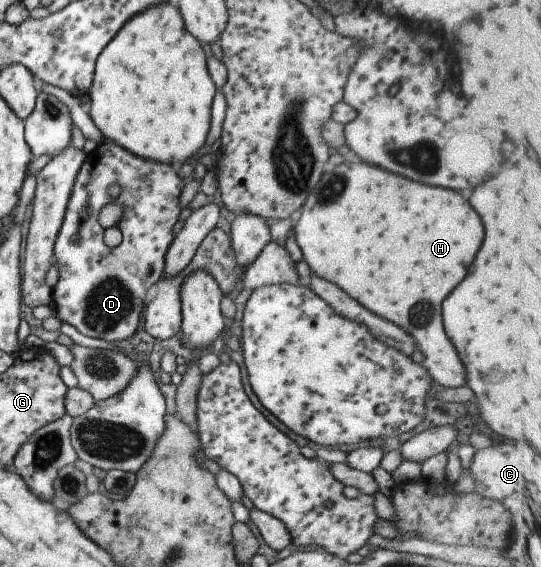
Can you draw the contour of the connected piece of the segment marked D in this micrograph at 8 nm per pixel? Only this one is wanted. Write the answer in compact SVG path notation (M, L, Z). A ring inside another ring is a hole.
M102 139L85 155L53 243L55 267L59 275L56 284L51 288L51 301L60 319L72 325L82 335L104 341L122 341L134 333L138 327L140 311L145 305L142 302L144 294L161 277L165 253L174 237L172 227L179 221L181 208L178 204L178 195L184 183L185 180L176 174L174 165L132 155L112 140ZM110 202L119 203L123 207L122 219L117 225L121 241L112 248L102 242L105 229L97 222L99 211Z

